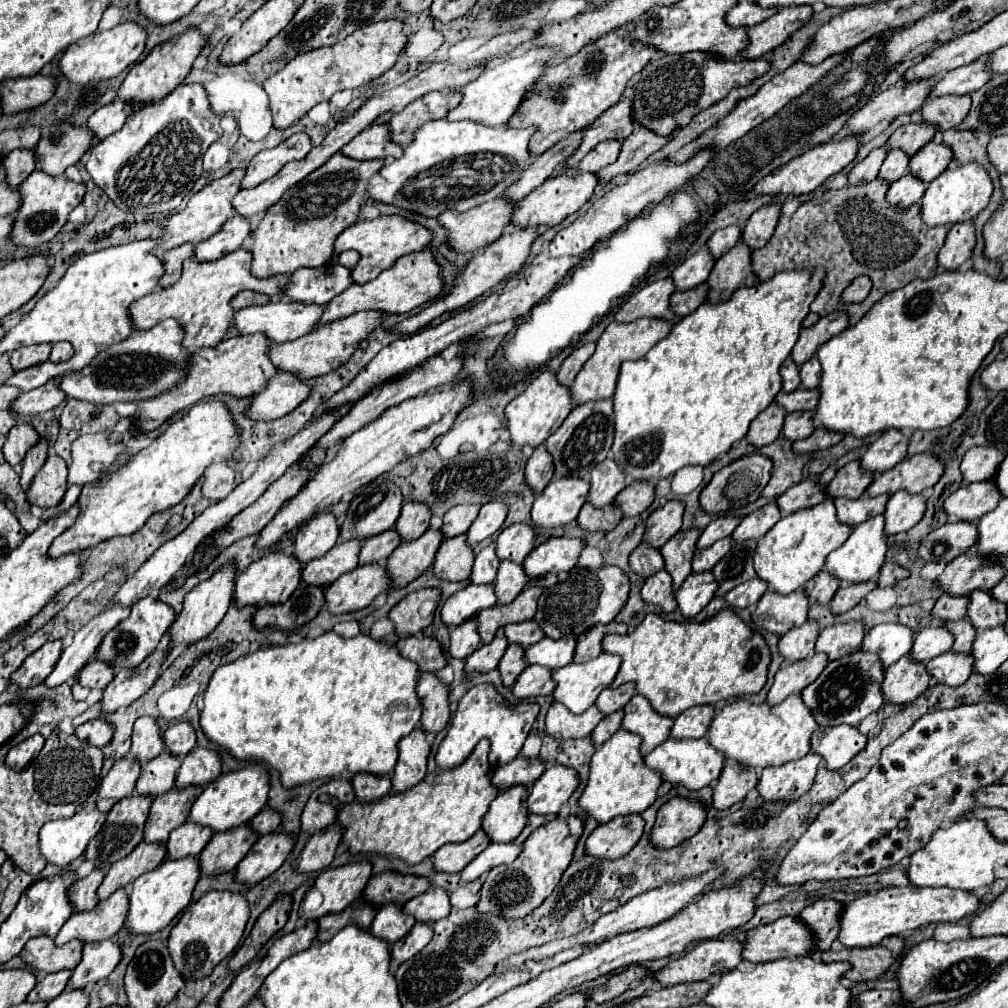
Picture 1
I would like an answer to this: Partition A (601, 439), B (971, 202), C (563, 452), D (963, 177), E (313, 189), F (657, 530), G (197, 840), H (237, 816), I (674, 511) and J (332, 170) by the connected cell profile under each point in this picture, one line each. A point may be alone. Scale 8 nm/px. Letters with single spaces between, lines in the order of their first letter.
A C
B D
E J
F I
G
H

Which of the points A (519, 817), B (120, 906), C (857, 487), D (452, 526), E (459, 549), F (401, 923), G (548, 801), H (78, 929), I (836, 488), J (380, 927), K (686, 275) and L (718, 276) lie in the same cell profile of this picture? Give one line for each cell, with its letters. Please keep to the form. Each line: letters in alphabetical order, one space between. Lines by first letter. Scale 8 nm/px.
A
B H
C I
D
E
F J
G
K
L

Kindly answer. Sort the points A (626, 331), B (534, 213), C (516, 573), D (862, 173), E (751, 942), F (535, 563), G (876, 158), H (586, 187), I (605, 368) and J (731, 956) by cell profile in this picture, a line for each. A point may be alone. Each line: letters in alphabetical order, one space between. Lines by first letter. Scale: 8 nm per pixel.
A I
B H
C
D G
E
F
J

